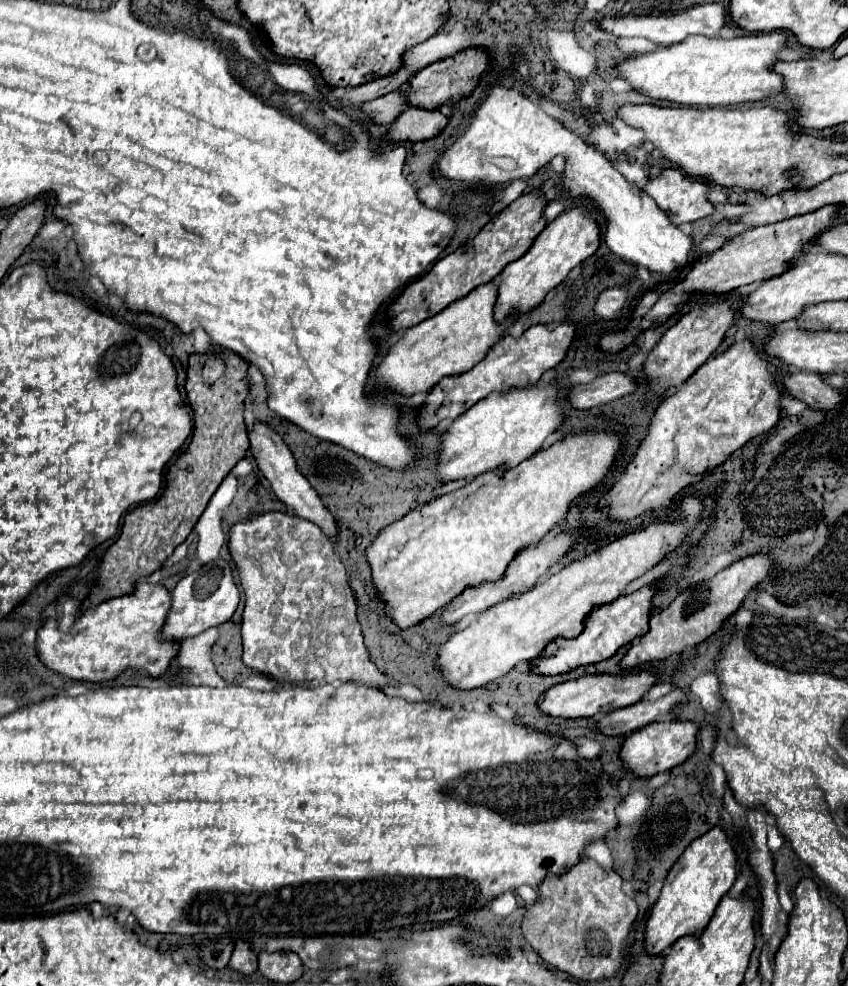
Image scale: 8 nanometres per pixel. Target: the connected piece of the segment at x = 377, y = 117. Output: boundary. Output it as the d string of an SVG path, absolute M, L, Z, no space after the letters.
M396 89L388 95L382 95L374 101L368 101L362 105L362 111L366 113L368 121L374 123L394 123L406 109L408 109L408 101L406 101L406 93L404 89Z

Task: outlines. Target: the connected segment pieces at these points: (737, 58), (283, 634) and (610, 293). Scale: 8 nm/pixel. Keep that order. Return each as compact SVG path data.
M762 33L762 35L744 35L736 39L706 39L706 37L688 37L682 43L670 47L658 47L652 53L636 55L618 65L620 75L632 83L632 87L652 99L674 99L680 105L710 105L726 107L736 103L756 103L768 97L784 93L784 77L774 71L774 63L780 61L778 55L786 47L786 33Z
M270 511L230 529L230 553L246 593L242 661L282 683L360 679L384 689L388 679L370 661L356 621L356 599L330 539L310 521Z
M620 287L606 289L600 293L600 299L594 305L594 311L602 319L616 319L624 311L626 301L628 301L628 297L626 297L624 289L620 289Z

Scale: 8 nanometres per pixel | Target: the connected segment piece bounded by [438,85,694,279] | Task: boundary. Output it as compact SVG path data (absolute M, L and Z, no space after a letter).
M494 85L488 97L474 111L470 127L442 155L438 167L444 177L456 181L508 183L520 177L532 177L558 153L566 157L564 185L570 189L572 197L588 195L602 209L608 221L604 233L606 245L614 255L668 279L688 267L690 255L694 253L692 237L678 229L668 215L660 211L656 201L650 199L650 195L628 183L602 153L586 145L560 121L546 115L520 91Z

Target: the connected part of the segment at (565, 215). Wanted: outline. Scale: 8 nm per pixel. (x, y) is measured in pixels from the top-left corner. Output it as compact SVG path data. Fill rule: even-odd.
M572 207L562 211L544 231L536 237L534 245L516 261L512 261L502 271L502 283L496 301L496 319L502 321L512 309L528 313L532 307L540 305L550 289L566 279L566 275L584 259L588 259L600 245L600 223L584 207Z

